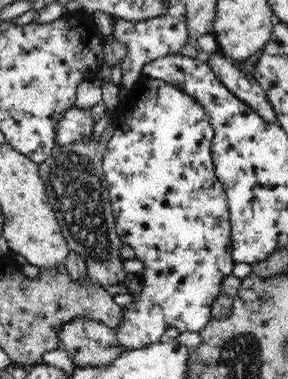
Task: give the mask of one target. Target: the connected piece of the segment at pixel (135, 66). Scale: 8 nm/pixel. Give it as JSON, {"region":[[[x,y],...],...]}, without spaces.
{"region":[[[165,17],[141,20],[141,22],[131,22],[123,18],[116,18],[115,30],[113,30],[112,35],[117,42],[127,46],[127,56],[120,62],[120,67],[123,69],[120,84],[127,90],[131,89],[137,80],[143,76],[142,71],[149,62],[178,54],[182,46],[185,46],[187,40],[189,40],[189,30],[185,18]]]}

